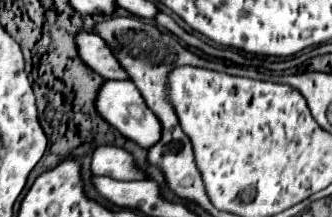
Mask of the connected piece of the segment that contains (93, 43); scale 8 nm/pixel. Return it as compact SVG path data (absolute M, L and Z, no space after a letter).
M79 32L75 36L75 48L79 50L77 56L83 64L87 64L93 72L97 72L103 78L119 78L125 80L127 74L123 74L123 68L119 68L119 62L111 56L111 50L103 40L91 32Z

